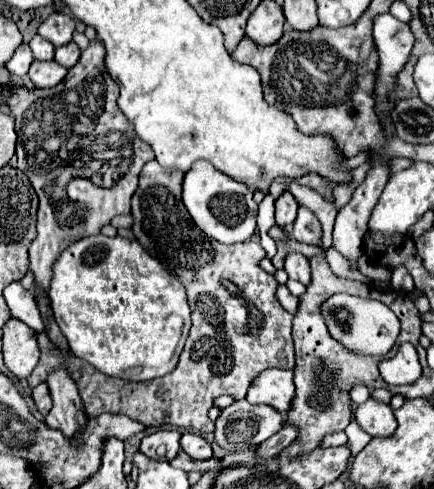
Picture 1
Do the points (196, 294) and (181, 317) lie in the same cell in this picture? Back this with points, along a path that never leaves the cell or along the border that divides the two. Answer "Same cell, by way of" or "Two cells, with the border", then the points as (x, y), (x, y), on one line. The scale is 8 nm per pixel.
Two cells, with the border (180, 357), (180, 352), (184, 350), (190, 329), (192, 328), (192, 312), (187, 300), (185, 285), (166, 269)

